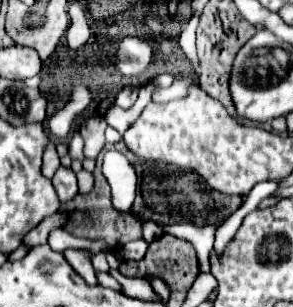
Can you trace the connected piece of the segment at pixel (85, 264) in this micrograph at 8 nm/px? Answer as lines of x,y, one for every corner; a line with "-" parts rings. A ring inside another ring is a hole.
66,249
64,251
66,261
70,263
70,267
78,273
78,275
86,275
86,283
90,286
98,285
96,279
96,271
90,263
90,251
82,251
82,249

